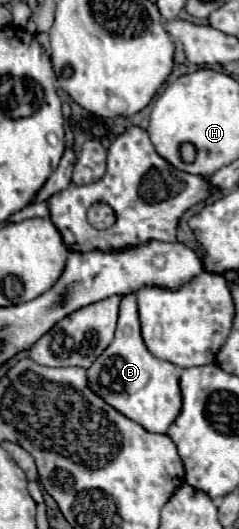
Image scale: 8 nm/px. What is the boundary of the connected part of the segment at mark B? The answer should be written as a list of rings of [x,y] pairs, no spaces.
[[[126,294],[120,300],[120,314],[118,314],[118,328],[112,344],[94,360],[88,368],[88,382],[90,388],[104,396],[104,400],[122,412],[126,418],[134,420],[148,432],[166,434],[168,426],[176,420],[182,408],[182,394],[178,386],[178,368],[170,362],[158,360],[146,348],[140,336],[138,320],[138,306],[136,294]]]

